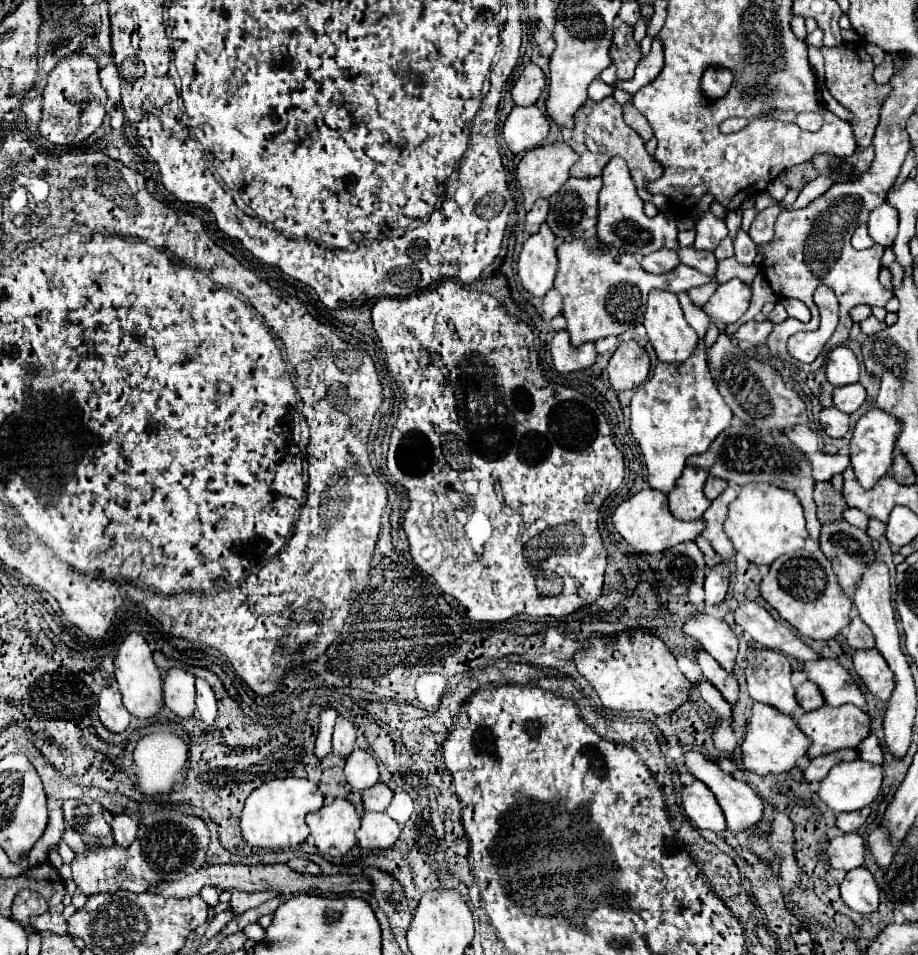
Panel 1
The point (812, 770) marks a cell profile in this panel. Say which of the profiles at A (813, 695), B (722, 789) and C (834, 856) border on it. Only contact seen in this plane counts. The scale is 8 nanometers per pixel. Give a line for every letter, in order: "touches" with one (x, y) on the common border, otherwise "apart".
A: apart
B: apart
C: apart

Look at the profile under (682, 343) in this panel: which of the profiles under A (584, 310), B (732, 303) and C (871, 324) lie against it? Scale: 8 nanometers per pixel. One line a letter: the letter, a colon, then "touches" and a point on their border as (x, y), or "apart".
A: touches (662, 290)
B: apart
C: apart

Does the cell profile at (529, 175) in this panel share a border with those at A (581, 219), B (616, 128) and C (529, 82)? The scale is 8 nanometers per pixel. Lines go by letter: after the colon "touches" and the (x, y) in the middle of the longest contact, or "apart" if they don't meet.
A: touches (559, 189)
B: touches (574, 151)
C: apart

